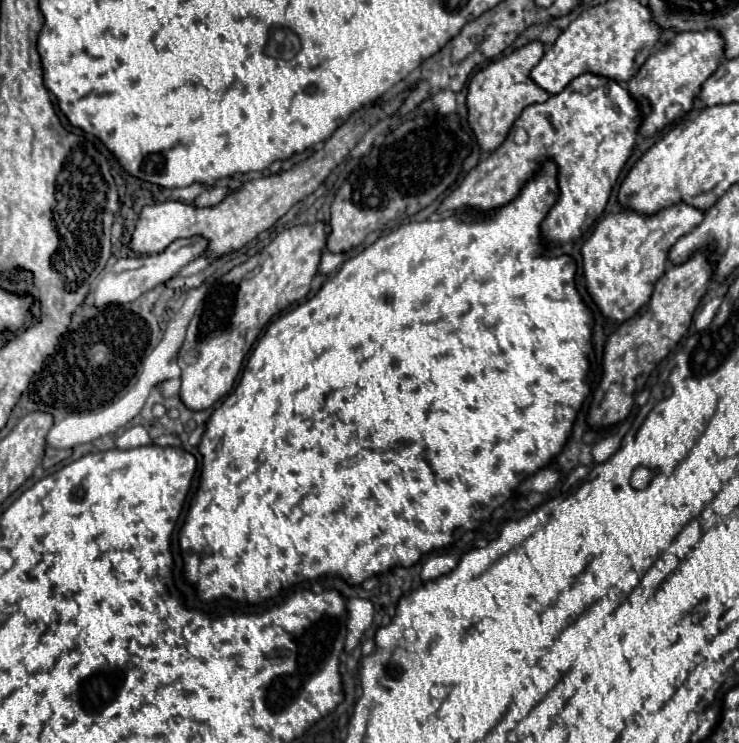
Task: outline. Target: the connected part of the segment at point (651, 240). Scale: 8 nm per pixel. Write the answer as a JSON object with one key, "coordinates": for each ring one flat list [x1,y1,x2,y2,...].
{"coordinates":[[673,205,655,215,639,215,623,209,597,223,595,231,581,247,583,275,587,293,609,323,623,323,631,319,631,315,647,303,655,281,665,271,667,253,677,239,679,233,677,217,673,217]]}

